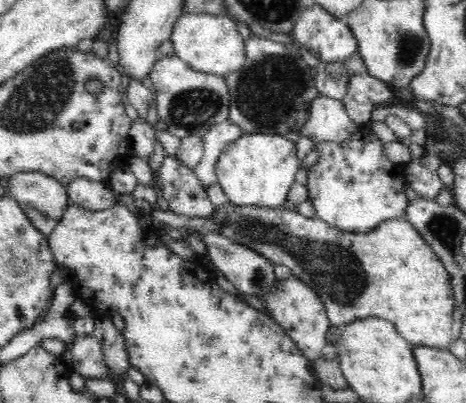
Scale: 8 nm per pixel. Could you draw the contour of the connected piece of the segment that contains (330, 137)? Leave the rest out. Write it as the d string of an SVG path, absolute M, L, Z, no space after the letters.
M320 96L310 104L309 117L300 129L300 138L311 138L315 142L309 155L300 164L300 168L305 170L317 162L317 144L346 141L361 127L347 114L342 100Z

